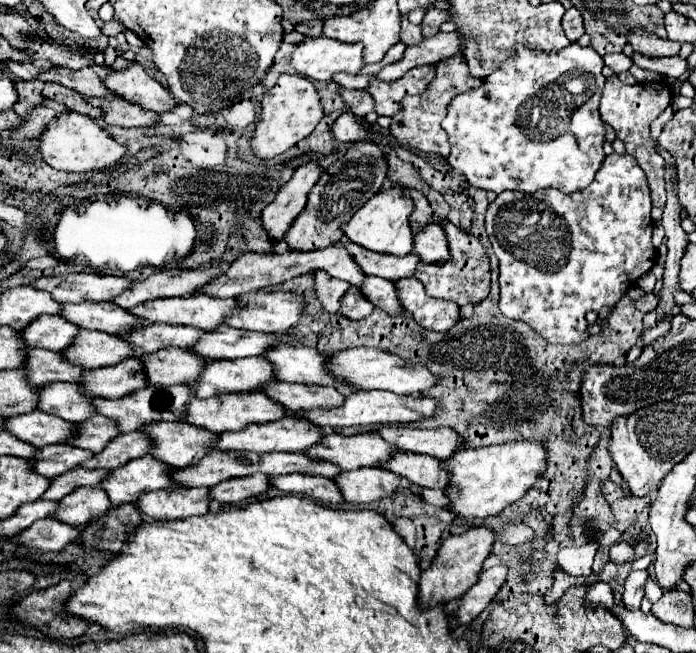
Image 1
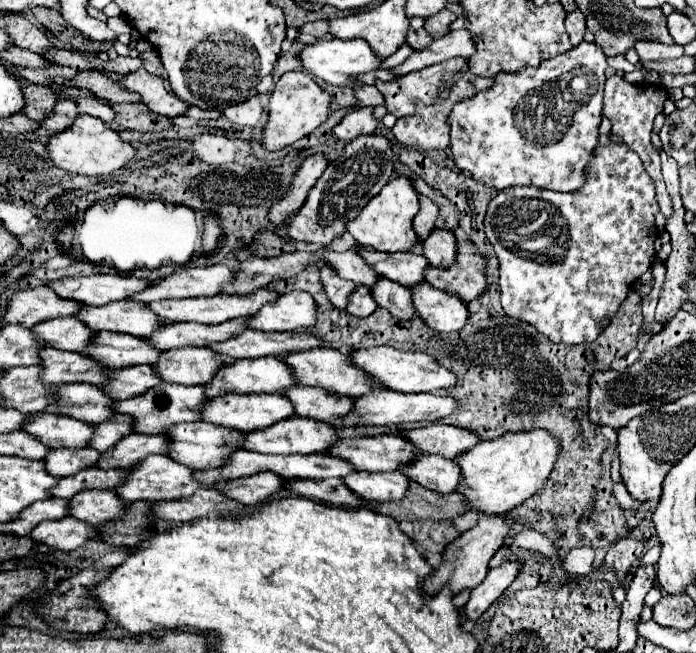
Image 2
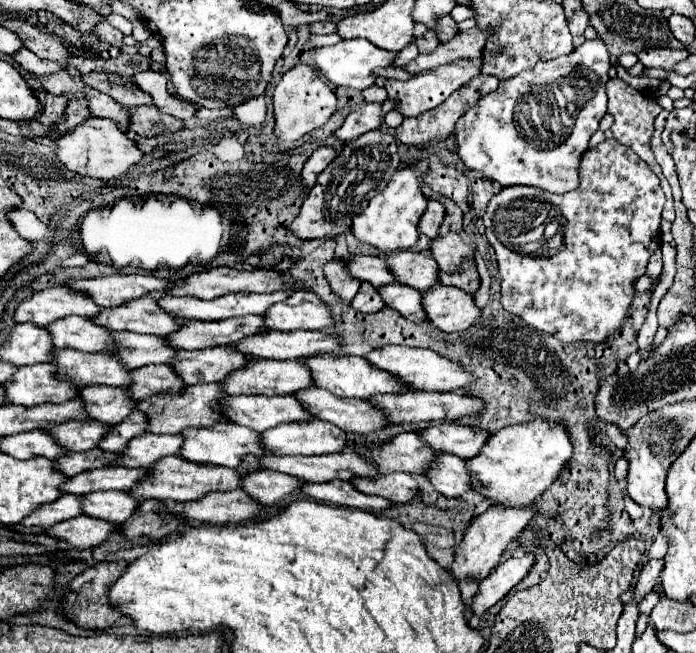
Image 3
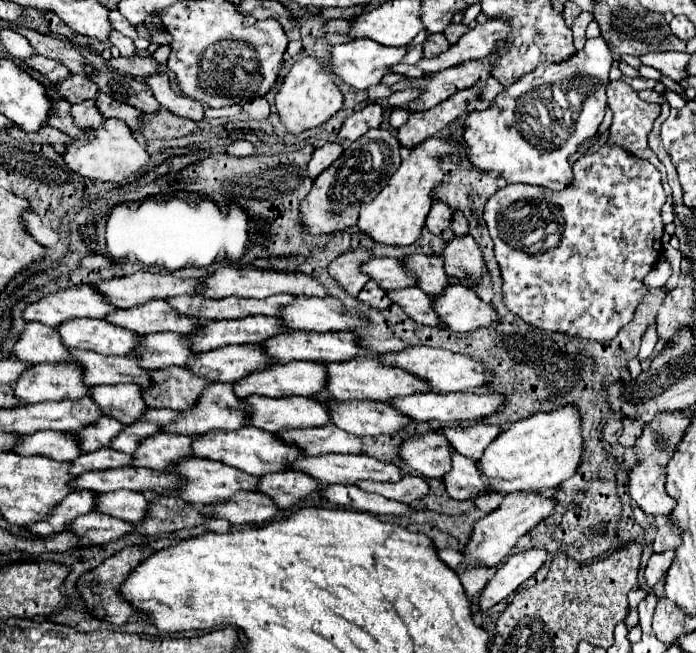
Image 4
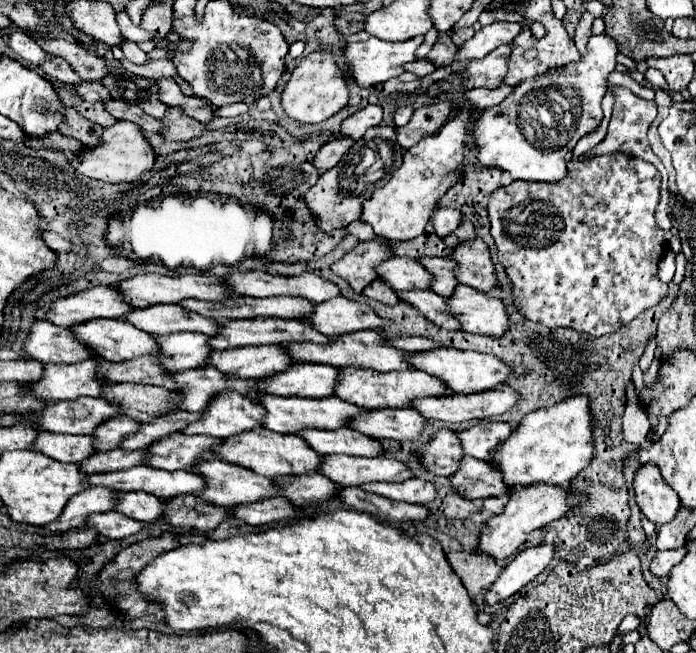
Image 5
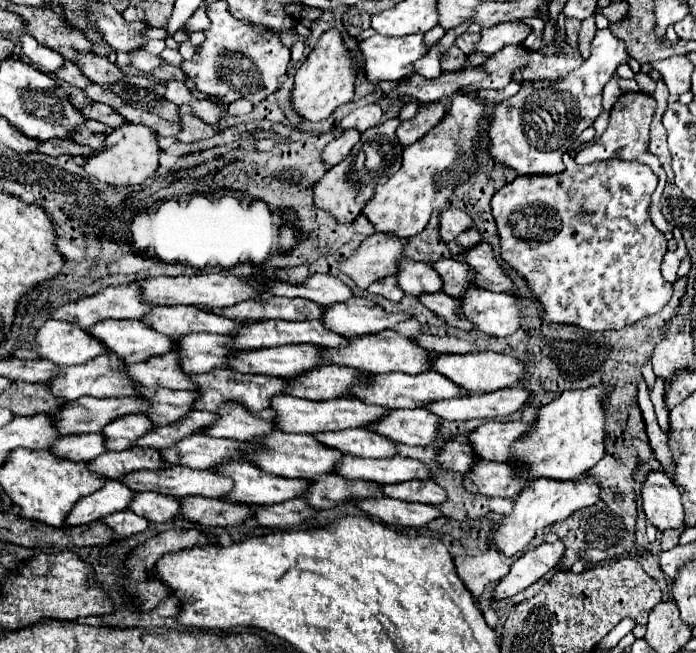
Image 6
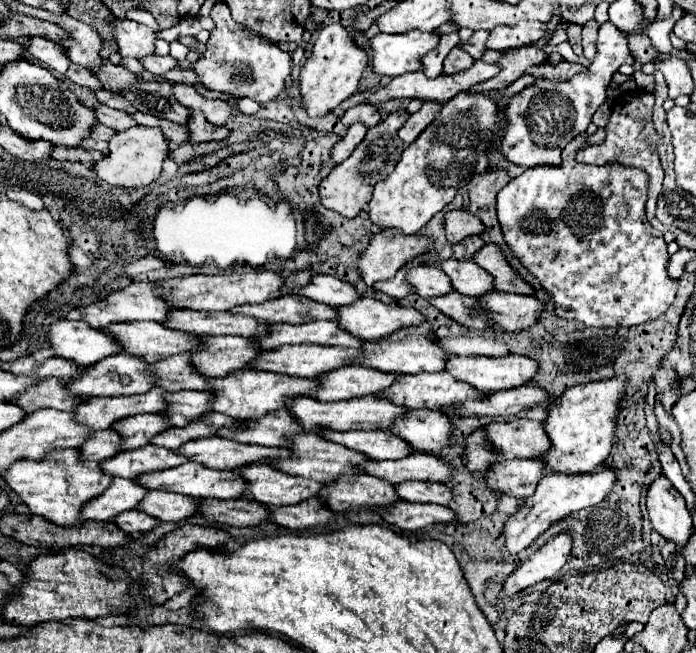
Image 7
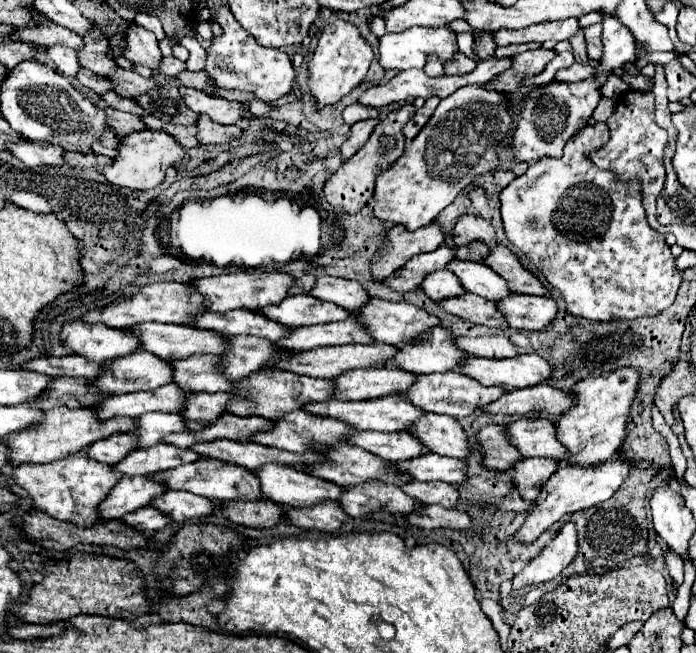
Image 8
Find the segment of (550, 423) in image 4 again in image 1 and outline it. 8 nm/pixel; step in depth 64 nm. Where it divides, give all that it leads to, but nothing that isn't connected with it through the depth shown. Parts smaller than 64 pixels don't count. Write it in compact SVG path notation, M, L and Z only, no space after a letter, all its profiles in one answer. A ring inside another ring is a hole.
M516 442L454 452L454 456L444 460L444 470L450 474L448 488L444 490L444 496L450 502L448 510L456 520L470 520L474 524L500 514L502 508L514 504L524 496L524 492L528 492L528 488L532 488L546 468L544 456L546 452L540 442Z

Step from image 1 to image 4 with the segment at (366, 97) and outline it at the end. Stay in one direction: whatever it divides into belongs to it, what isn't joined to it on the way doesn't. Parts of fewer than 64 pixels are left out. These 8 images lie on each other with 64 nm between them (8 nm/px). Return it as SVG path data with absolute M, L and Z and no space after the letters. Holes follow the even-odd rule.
M383 83L368 88L366 92L368 92L368 100L384 100L384 98L388 98L392 94L390 88Z

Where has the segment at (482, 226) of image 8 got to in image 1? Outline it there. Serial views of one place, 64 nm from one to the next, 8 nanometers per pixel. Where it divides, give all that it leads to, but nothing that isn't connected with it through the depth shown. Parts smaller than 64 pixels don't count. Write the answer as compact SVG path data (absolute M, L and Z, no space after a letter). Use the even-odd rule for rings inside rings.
M404 188L404 196L410 196L412 202L414 202L414 212L410 214L408 220L410 220L410 228L414 232L418 232L432 218L432 208L430 208L428 200L424 198L424 194L414 190L414 188Z

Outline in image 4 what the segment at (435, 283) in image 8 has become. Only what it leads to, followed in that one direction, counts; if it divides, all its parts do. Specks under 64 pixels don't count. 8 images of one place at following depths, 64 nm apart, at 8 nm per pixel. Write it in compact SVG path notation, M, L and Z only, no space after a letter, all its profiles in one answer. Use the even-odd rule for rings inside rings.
M372 258L360 266L364 274L368 274L380 288L384 290L398 290L406 286L414 286L416 282L404 274L404 266L396 258Z

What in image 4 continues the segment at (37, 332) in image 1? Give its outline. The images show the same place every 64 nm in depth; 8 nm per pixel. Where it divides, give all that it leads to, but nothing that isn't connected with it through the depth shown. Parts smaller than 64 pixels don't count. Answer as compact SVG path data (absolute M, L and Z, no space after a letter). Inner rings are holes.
M76 318L62 322L56 330L64 346L92 350L106 356L134 354L138 344L138 334L128 332L126 328L116 328L106 320Z

